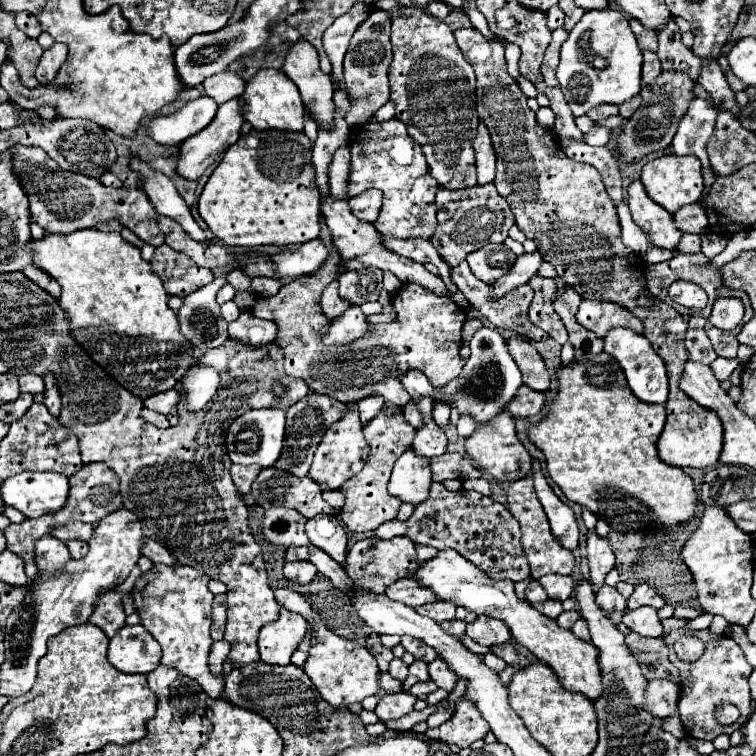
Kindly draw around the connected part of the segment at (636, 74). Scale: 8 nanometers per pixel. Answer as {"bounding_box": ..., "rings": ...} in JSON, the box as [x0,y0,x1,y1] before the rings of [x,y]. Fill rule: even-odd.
{"bounding_box":[556,8,642,116],"rings":[[[612,8],[604,10],[588,10],[580,22],[568,34],[568,40],[562,44],[560,50],[560,64],[556,68],[556,76],[560,80],[560,90],[572,110],[574,116],[586,114],[592,106],[598,104],[622,104],[640,94],[642,88],[642,50],[630,30],[628,18]]]}

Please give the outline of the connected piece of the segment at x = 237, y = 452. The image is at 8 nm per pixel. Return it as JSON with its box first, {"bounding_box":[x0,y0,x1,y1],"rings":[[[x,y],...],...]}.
{"bounding_box":[226,408,284,468],"rings":[[[278,408],[248,410],[242,416],[238,416],[228,428],[226,448],[234,464],[244,464],[244,466],[258,464],[266,468],[266,466],[274,466],[276,460],[280,458],[282,440],[284,440],[284,410],[278,410]]]}

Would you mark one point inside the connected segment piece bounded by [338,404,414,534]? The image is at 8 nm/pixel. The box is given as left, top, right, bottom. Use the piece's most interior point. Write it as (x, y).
(368, 503)

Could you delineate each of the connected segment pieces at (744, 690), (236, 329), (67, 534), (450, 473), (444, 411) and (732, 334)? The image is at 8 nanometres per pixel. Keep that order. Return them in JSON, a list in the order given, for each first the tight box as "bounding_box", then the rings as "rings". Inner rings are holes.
[{"bounding_box":[666,630,752,740],"rings":[[[672,630],[670,636],[666,636],[666,646],[670,648],[670,662],[678,668],[680,672],[680,702],[678,702],[678,710],[680,710],[680,718],[684,724],[684,730],[692,736],[692,738],[702,738],[702,740],[714,740],[718,734],[732,734],[736,728],[740,728],[748,716],[750,716],[750,688],[748,688],[748,676],[752,672],[752,666],[746,662],[744,652],[740,650],[740,646],[730,640],[728,636],[718,636],[712,634],[708,630],[696,630],[694,636],[698,636],[706,648],[704,654],[696,660],[696,662],[682,662],[676,652],[674,652],[674,642],[680,638],[680,630]],[[722,702],[730,702],[740,710],[740,718],[738,722],[724,726],[716,720],[716,706]]]},{"bounding_box":[228,312,278,346],"rings":[[[240,312],[238,320],[228,324],[228,334],[230,334],[230,338],[242,340],[244,344],[262,346],[262,344],[268,344],[276,338],[278,326],[272,320],[256,318],[250,312]]]},{"bounding_box":[52,522,94,542],"rings":[[[68,522],[62,528],[54,528],[52,536],[56,536],[62,542],[68,540],[84,540],[88,542],[94,534],[94,526],[92,524],[84,524],[84,522]]]},{"bounding_box":[430,454,480,482],"rings":[[[442,454],[430,460],[430,468],[432,468],[432,480],[436,482],[444,482],[448,478],[460,478],[460,480],[468,480],[468,478],[480,478],[480,470],[474,468],[470,464],[470,460],[466,460],[460,454]]]},{"bounding_box":[434,404,450,428],"rings":[[[434,404],[434,422],[440,428],[446,428],[450,422],[450,410],[444,404]]]},{"bounding_box":[706,324,742,358],"rings":[[[706,324],[706,336],[710,338],[716,354],[722,356],[722,358],[736,358],[736,352],[738,352],[738,340],[736,340],[736,336],[738,336],[740,330],[742,330],[742,324],[736,326],[734,330],[730,330],[730,332],[716,330],[714,326]]]}]

